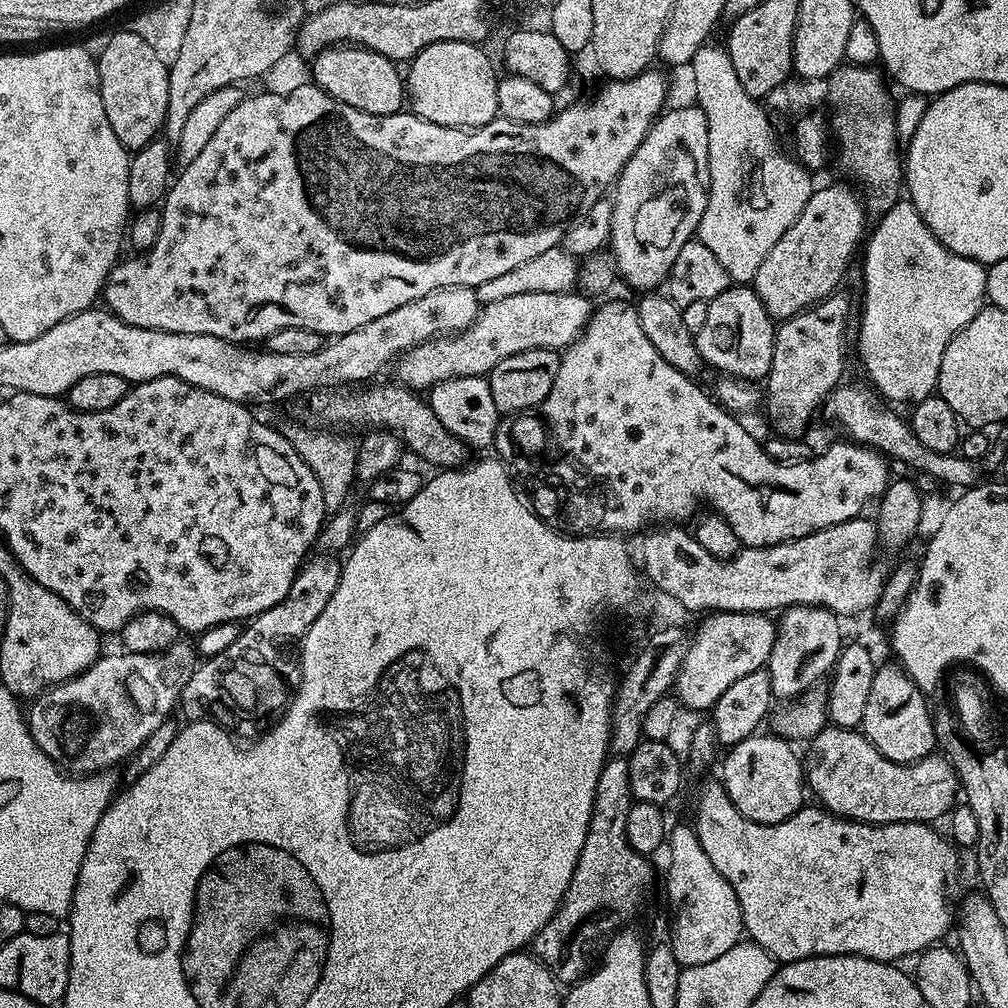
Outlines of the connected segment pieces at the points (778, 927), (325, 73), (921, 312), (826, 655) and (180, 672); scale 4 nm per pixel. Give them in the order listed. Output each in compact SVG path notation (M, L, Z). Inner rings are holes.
M719 779L708 780L700 788L696 796L696 822L694 829L698 842L706 852L707 858L714 864L722 876L730 882L737 894L738 905L741 906L741 914L744 919L743 931L750 937L751 943L762 946L772 955L777 962L801 960L811 956L865 956L871 960L883 960L885 962L900 962L903 956L909 958L941 943L944 935L949 935L954 924L954 900L952 895L956 892L956 879L960 876L961 853L954 847L951 839L939 836L931 823L926 824L860 824L857 820L845 820L842 816L833 816L823 807L801 807L790 818L786 818L777 824L759 824L750 818L746 818L730 802L728 791L724 789Z
M338 44L323 48L311 61L311 79L326 94L354 106L366 114L389 116L401 111L406 104L406 80L397 65L382 54L354 44Z
M907 198L886 210L875 223L876 229L873 232L871 229L862 248L864 313L860 316L856 348L860 351L860 364L865 374L872 379L871 387L885 401L897 400L900 404L914 406L937 391L936 383L942 370L942 354L946 354L946 346L950 346L953 338L985 307L988 273L985 265L962 258L942 246Z
M801 604L783 609L779 616L766 670L770 674L773 697L777 701L784 700L780 702L791 702L808 688L817 687L831 673L842 647L841 621L829 608Z
M177 639L176 643L170 645L164 652L147 652L146 654L138 654L137 652L124 652L120 656L101 655L85 672L78 674L73 680L66 681L65 684L55 684L48 691L40 693L31 701L32 709L27 709L26 719L28 728L32 731L34 742L38 742L38 746L47 754L54 763L59 764L63 771L75 776L84 777L94 775L98 772L106 772L115 769L115 764L123 765L125 761L136 755L136 752L146 742L146 738L150 738L150 734L154 734L154 730L158 730L158 726L162 726L162 722L169 719L173 715L172 707L177 707L182 690L186 686L186 682L190 682L192 673L198 667L198 653L191 643L187 644L187 639Z

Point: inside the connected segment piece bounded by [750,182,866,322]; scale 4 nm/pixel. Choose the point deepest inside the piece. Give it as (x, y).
(807, 263)

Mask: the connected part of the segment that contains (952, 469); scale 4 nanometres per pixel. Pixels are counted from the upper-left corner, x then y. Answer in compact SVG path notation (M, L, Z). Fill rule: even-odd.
M845 383L830 393L822 405L822 416L832 424L837 424L845 432L849 441L863 444L866 448L874 448L889 461L897 460L900 464L912 468L913 473L930 474L936 479L937 485L949 484L955 490L967 490L981 483L982 468L977 461L968 460L956 452L939 452L929 450L918 442L918 434L914 434L911 423L904 420L896 412L891 412L889 405L869 387L855 388ZM888 407L888 408L887 408Z

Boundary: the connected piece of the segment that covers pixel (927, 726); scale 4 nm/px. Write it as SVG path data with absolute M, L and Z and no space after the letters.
M891 663L885 668L883 665L876 669L870 696L866 698L862 731L865 738L886 758L899 764L913 764L924 756L933 755L936 748L930 704L924 701L927 700L925 693L917 688L899 663Z

